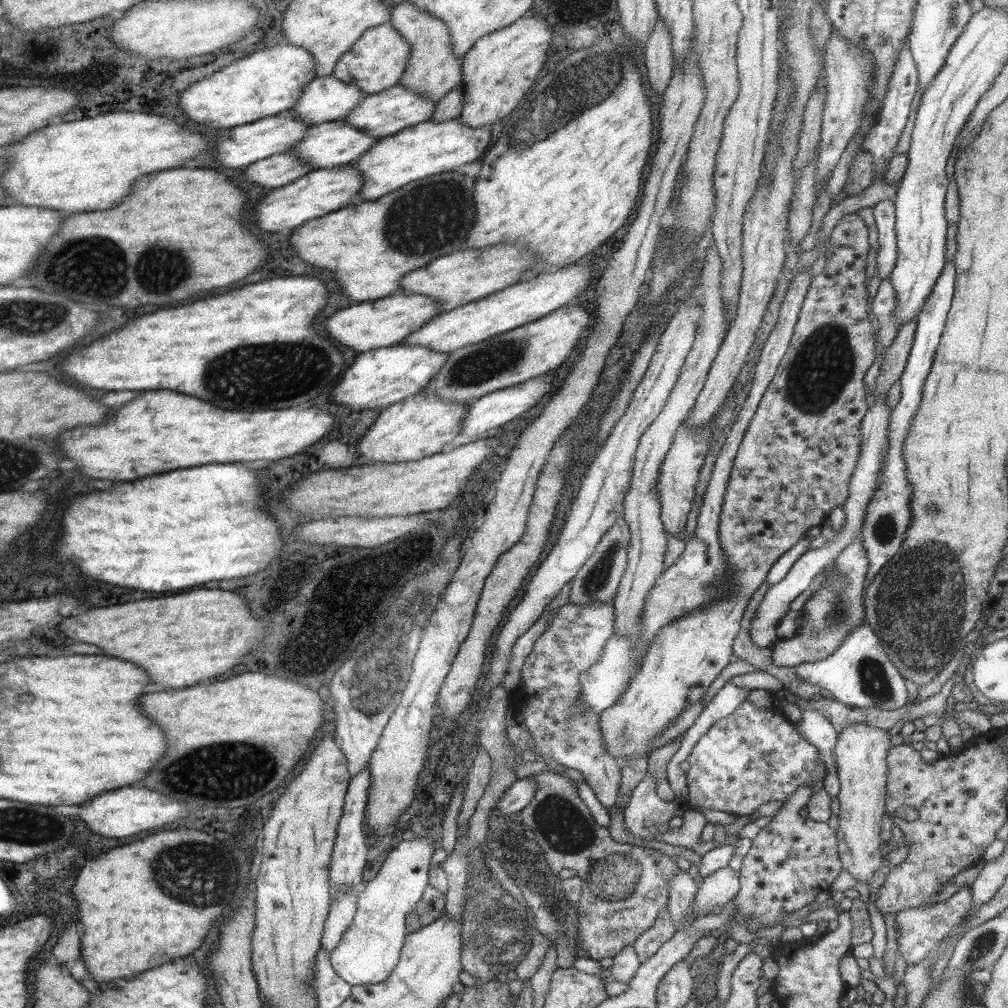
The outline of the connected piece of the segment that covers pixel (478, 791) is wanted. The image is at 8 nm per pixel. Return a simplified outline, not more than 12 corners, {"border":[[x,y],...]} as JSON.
{"border":[[481,748],[467,776],[463,804],[455,818],[456,840],[467,832],[484,788],[491,760]]}

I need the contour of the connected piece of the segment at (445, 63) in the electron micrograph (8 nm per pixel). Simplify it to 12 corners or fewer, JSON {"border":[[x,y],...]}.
{"border":[[407,1],[389,23],[410,46],[397,85],[437,104],[462,83],[441,19]]}

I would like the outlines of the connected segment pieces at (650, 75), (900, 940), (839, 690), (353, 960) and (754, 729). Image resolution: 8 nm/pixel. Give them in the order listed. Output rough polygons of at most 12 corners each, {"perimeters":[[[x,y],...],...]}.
{"perimeters":[[[657,18],[642,50],[647,82],[663,96],[673,73],[673,53]],[[970,888],[895,913],[897,951],[921,963],[973,905]],[[867,620],[794,668],[845,706],[897,710],[904,678]],[[430,838],[389,851],[329,952],[351,986],[383,982],[429,885]],[[747,699],[689,752],[681,806],[750,816],[828,772]]]}

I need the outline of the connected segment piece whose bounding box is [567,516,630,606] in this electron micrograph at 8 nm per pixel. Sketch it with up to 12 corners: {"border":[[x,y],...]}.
{"border":[[623,516],[570,580],[569,604],[613,598],[626,570]]}

